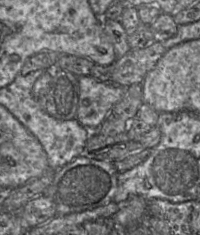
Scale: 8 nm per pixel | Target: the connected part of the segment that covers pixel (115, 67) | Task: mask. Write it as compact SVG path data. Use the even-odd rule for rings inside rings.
M152 41L141 49L130 49L112 64L110 83L128 88L141 84L146 74L152 70L167 49L161 42Z

